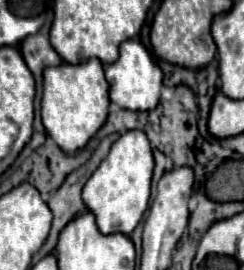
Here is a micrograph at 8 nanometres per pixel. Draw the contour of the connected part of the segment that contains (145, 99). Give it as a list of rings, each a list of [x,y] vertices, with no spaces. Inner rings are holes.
[[[128,40],[120,44],[120,58],[114,64],[106,66],[106,74],[110,84],[110,100],[114,104],[134,112],[156,108],[162,90],[162,70],[138,40]]]

